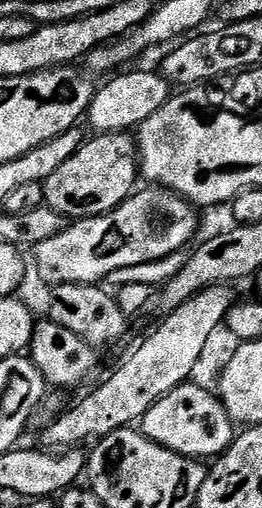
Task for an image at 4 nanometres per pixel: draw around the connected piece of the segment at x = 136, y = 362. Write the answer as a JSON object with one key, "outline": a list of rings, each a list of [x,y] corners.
{"outline":[[[212,284],[209,288],[204,288],[200,294],[194,296],[192,300],[179,306],[174,312],[168,313],[164,317],[165,321],[134,350],[129,356],[126,364],[121,364],[113,373],[110,374],[109,380],[105,380],[90,396],[85,396],[70,412],[65,412],[45,433],[42,434],[41,440],[46,449],[49,450],[73,450],[78,446],[88,445],[103,436],[110,436],[115,430],[128,428],[136,425],[145,417],[147,410],[163,398],[163,394],[171,394],[180,384],[186,383],[189,376],[197,368],[197,363],[201,360],[201,355],[205,352],[205,347],[209,344],[209,339],[217,332],[217,327],[226,323],[229,312],[234,306],[235,297],[234,289],[227,284]]]}

